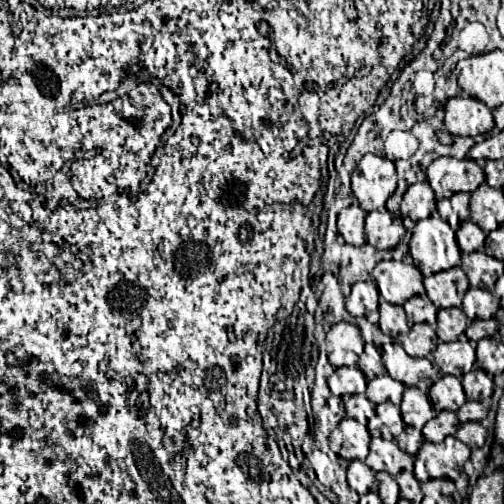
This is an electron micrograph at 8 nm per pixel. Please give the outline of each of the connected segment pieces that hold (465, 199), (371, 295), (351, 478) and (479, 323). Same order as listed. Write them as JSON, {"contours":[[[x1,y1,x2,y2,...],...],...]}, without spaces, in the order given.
{"contours":[[[458,192,456,196,450,198,450,202,452,202,454,212,460,216,460,220,466,220,466,218,468,218,468,202,470,202,470,194]],[[356,282,352,286,352,294,346,298,346,310,352,316,366,316,368,312,378,310,380,292,374,282]],[[352,460,347,468,347,482,358,494,366,494,376,486,376,472,362,460]],[[494,318,492,320,474,320,466,328,466,336,470,340,482,340,482,338,494,336,496,332,498,332,498,322]]]}

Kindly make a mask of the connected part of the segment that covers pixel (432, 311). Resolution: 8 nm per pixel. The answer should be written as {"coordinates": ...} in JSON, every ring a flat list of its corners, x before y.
{"coordinates":[[412,296,406,304,404,304,404,310,408,314,408,320,410,322,426,322,430,324,432,328,436,328,436,306,428,300,428,296]]}

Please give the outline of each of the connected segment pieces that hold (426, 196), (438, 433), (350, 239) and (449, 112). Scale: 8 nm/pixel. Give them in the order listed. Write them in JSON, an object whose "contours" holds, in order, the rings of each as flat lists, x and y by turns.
{"contours":[[[418,182,412,184,400,204,402,216,408,216,412,222,428,218,436,210,436,198,428,182]],[[444,410,424,426,422,434,430,442,442,442,446,436,452,436,458,430,458,426,460,426,458,416,450,410]],[[352,204,338,214,338,232,352,246,362,246,366,242,364,216,366,216,366,212,358,204]],[[450,98,444,112,444,126,454,136,480,136,494,128,492,110,476,98]]]}

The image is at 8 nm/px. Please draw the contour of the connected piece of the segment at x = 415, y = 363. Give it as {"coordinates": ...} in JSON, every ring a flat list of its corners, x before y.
{"coordinates":[[386,344,382,348,382,362,394,380,406,386,416,386,422,392,428,392,440,378,440,372,436,372,428,358,408,356,400,344]]}

